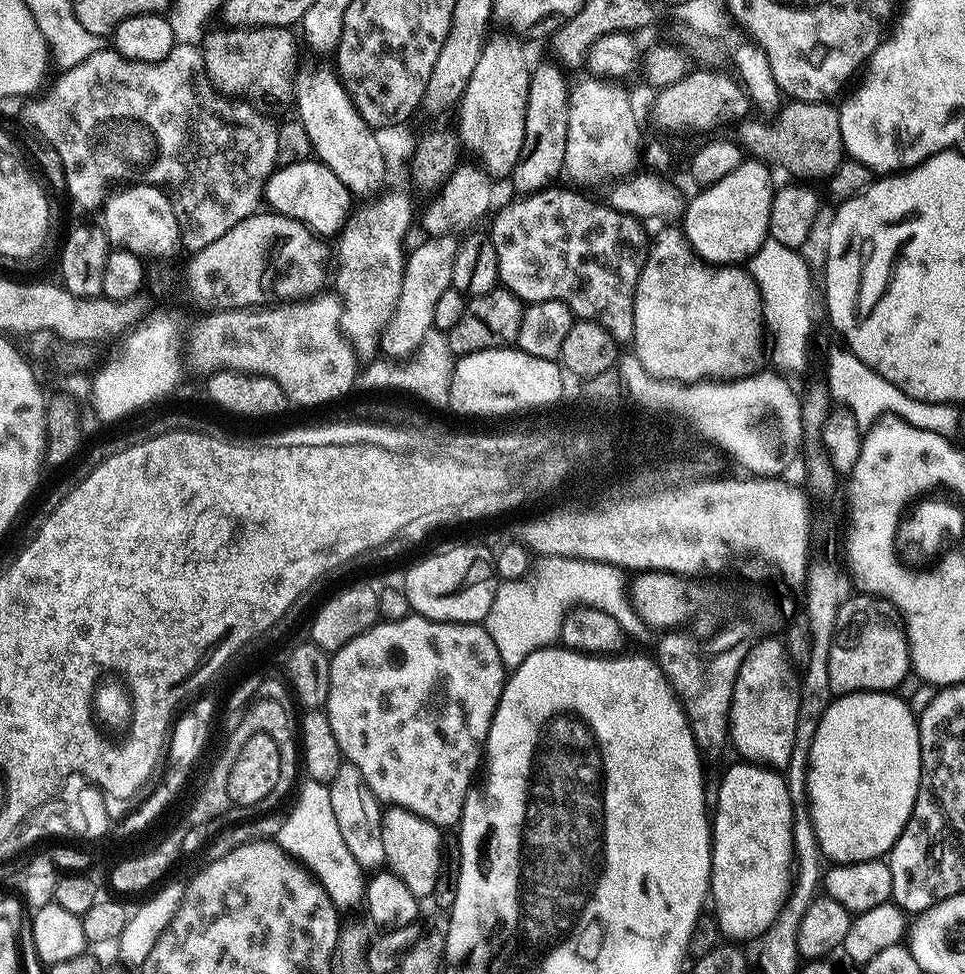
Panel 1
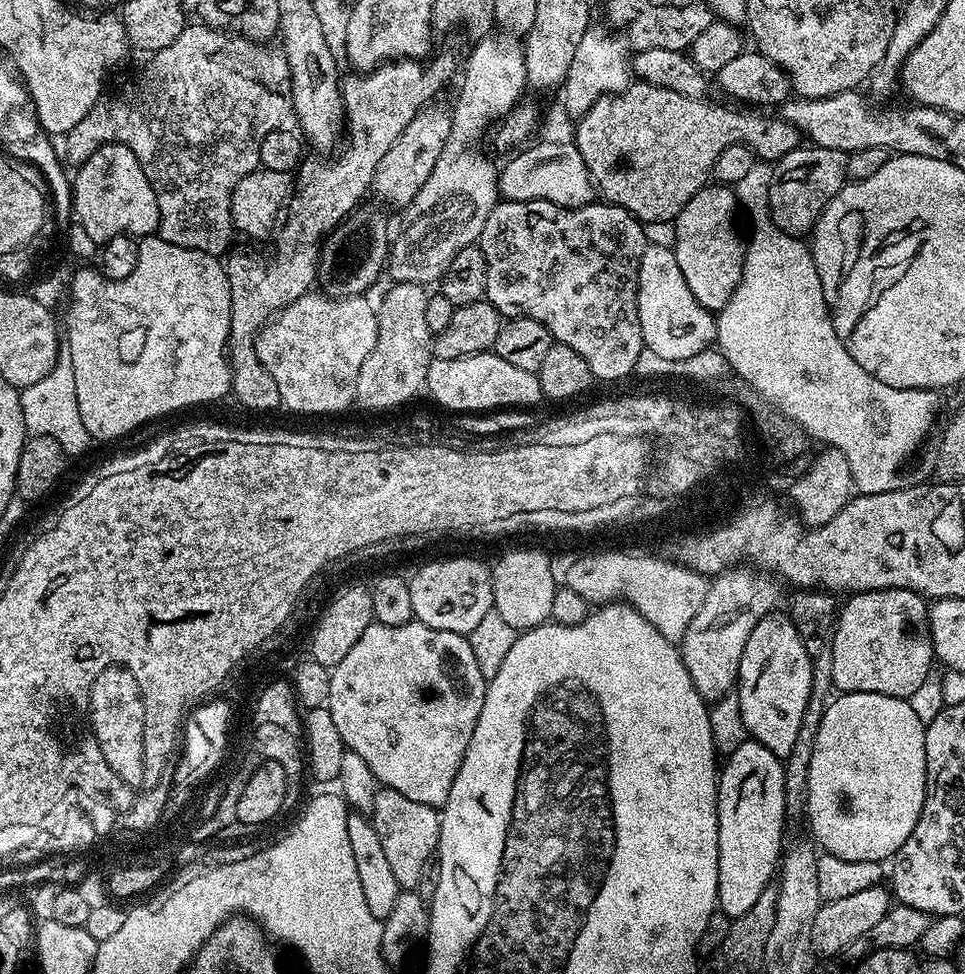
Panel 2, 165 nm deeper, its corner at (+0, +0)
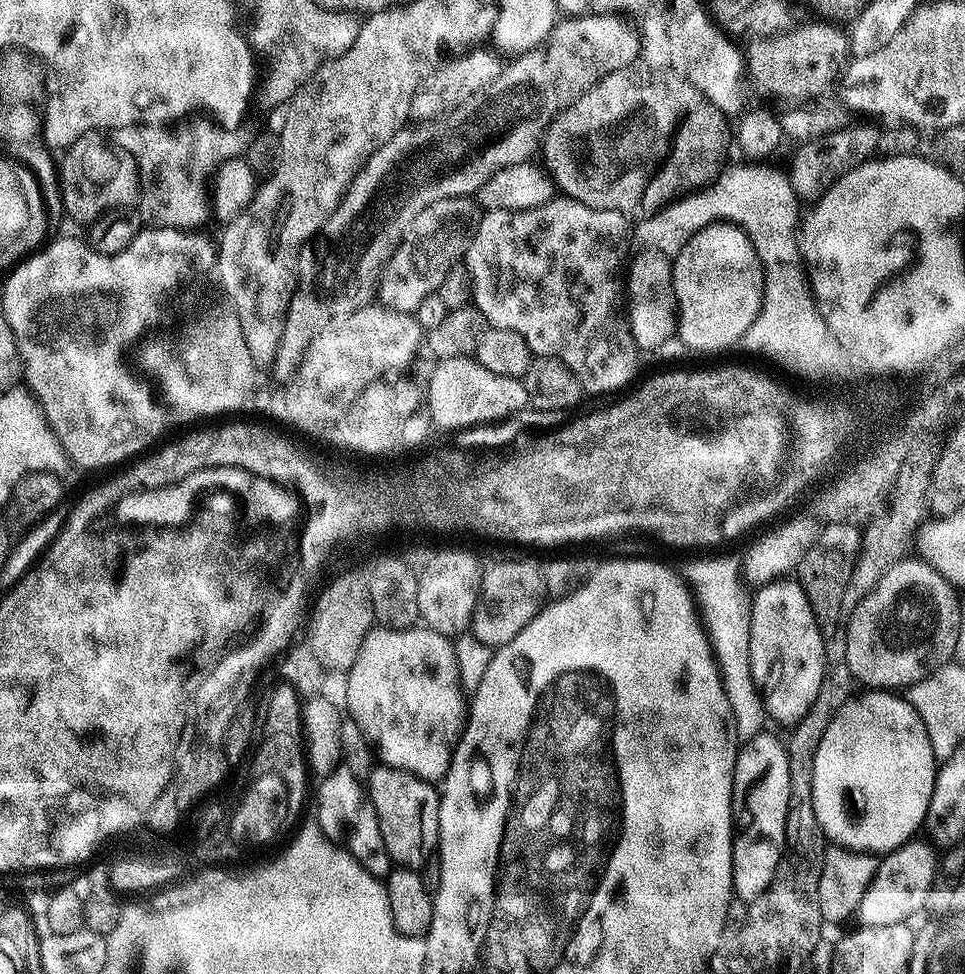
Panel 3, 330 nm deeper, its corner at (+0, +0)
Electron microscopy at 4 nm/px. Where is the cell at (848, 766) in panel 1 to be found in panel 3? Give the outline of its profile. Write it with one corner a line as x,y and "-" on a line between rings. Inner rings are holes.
868,690
863,693
865,696
860,696
860,694
853,695
852,699
848,701
847,704
843,704
839,710
836,712
836,716
830,722
830,726
826,726
826,734
822,734
822,742
818,742
818,754
814,754
814,814
818,814
818,826
822,826
825,837
833,845
839,846
841,848
850,848
853,852
871,852
873,854
887,854
894,851
896,848
901,848
903,844
908,843
909,840
913,839
917,835
916,832
925,827
926,821
928,819
928,807
930,806
930,798
934,794
934,786
936,785
936,774
938,771
938,758
934,754
934,746
930,742
930,734
926,734
926,726
922,722
922,718
918,718
918,714
912,709
912,705
908,703
907,699
898,697
899,695
893,694
888,690

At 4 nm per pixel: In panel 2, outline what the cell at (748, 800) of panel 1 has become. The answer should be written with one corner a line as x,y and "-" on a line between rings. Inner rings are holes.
751,739
736,752
727,753
728,765
718,772
716,813
718,814
718,908
731,918
746,914
777,875
784,844
784,765
772,752

